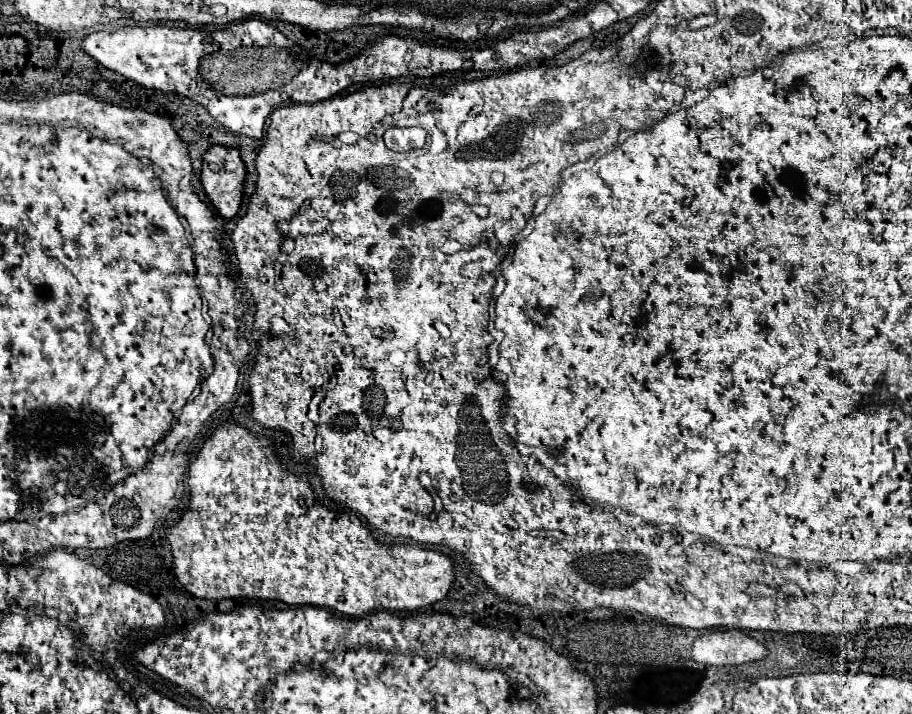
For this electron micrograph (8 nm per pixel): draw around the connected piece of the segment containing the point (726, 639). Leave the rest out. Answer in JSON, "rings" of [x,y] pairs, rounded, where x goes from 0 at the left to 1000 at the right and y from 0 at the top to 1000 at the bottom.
{"rings":[[[782,882],[760,899],[760,924],[780,933],[804,933],[841,919],[841,908],[813,882]]]}

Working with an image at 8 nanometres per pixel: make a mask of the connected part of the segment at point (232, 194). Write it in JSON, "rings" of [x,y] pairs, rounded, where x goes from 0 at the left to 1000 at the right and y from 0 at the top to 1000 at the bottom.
{"rings":[[[234,204],[223,218],[220,255],[225,272],[247,308],[255,305],[264,289],[269,246],[271,238],[260,207]]]}

